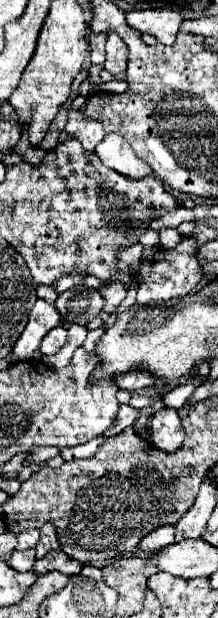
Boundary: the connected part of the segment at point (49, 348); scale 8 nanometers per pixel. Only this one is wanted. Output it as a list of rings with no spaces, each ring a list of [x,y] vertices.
[[[57,326],[57,328],[53,328],[51,332],[47,332],[47,336],[41,340],[39,350],[41,350],[43,354],[55,354],[55,352],[65,344],[65,338],[67,338],[65,326]]]

